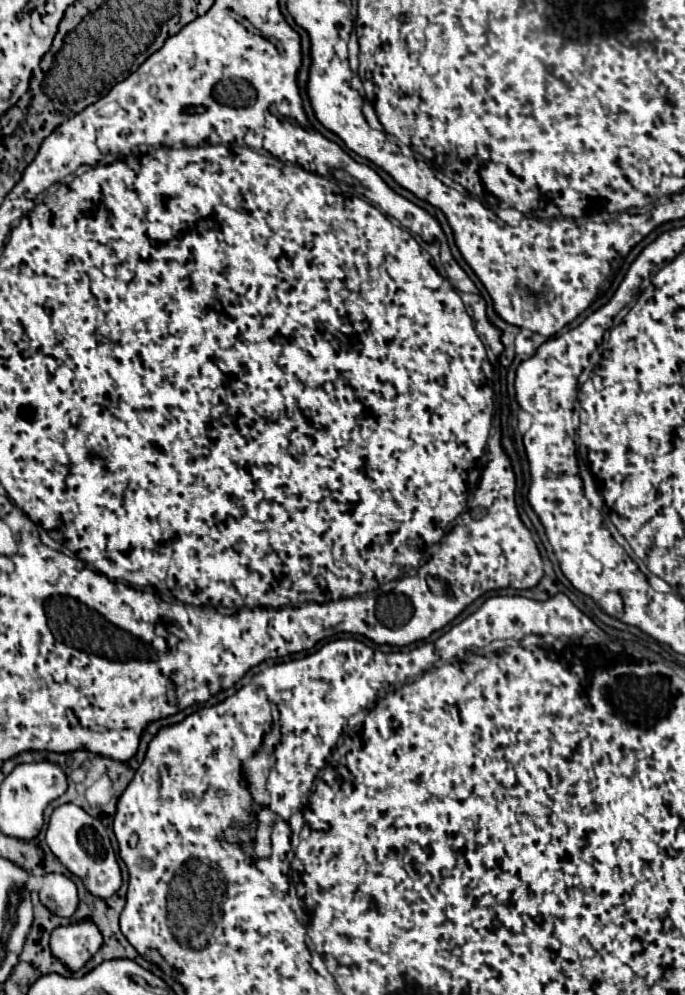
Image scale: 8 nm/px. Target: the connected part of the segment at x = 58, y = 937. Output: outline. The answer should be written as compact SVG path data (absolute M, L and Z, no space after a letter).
M84 917L74 925L62 925L52 931L52 953L72 971L84 967L84 963L102 947L102 933L92 917Z

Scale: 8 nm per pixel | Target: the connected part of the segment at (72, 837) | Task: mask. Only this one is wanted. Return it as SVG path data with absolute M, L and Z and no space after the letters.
M72 803L56 807L48 821L46 843L48 843L50 851L60 859L60 863L70 873L78 875L84 881L86 889L92 891L94 895L110 897L120 889L122 875L120 875L120 867L116 861L108 831L98 819L90 817L82 807L72 805Z

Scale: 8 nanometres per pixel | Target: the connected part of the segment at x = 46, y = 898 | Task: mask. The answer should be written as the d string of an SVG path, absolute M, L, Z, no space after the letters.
M62 873L44 875L40 903L60 917L72 917L78 907L78 893L74 881Z

